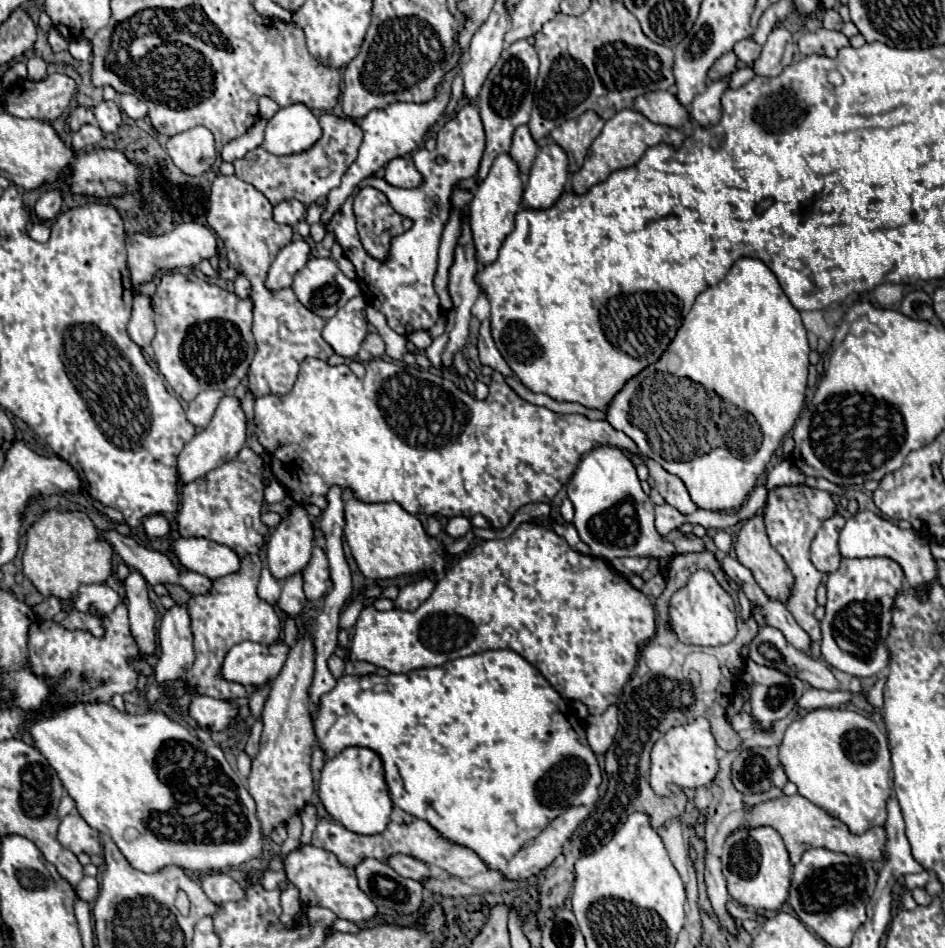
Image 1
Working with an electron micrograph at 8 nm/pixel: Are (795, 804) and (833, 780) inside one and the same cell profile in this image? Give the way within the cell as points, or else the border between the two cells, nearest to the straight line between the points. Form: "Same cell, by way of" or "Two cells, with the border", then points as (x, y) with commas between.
Two cells, with the border (798, 793), (808, 799), (808, 801), (827, 810), (834, 817), (839, 817), (851, 829), (852, 833), (864, 834), (872, 829), (872, 827), (884, 826)

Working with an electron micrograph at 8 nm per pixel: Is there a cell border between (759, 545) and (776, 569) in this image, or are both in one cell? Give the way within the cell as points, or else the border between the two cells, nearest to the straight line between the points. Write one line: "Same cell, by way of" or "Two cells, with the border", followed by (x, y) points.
Same cell, by way of (773, 571)

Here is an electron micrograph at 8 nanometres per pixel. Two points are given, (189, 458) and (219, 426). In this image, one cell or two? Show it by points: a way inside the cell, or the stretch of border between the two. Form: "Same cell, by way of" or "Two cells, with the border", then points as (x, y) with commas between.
Same cell, by way of (206, 440)

